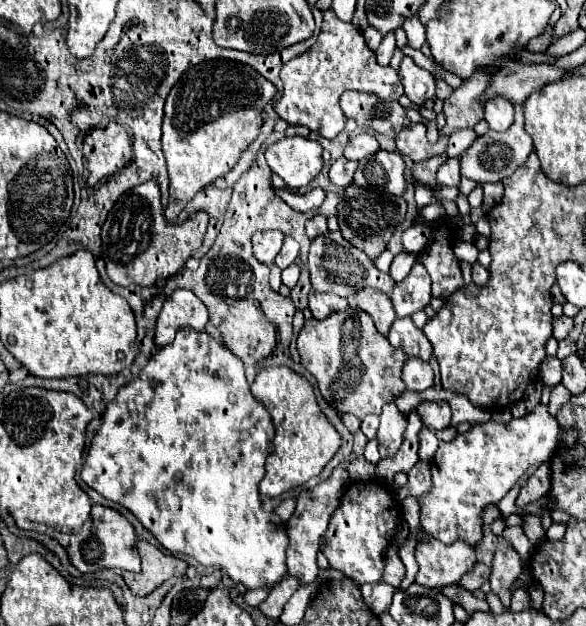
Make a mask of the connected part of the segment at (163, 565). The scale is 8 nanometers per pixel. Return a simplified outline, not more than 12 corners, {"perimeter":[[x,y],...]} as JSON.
{"perimeter":[[139,541],[139,573],[123,571],[135,597],[185,575],[185,561]]}

